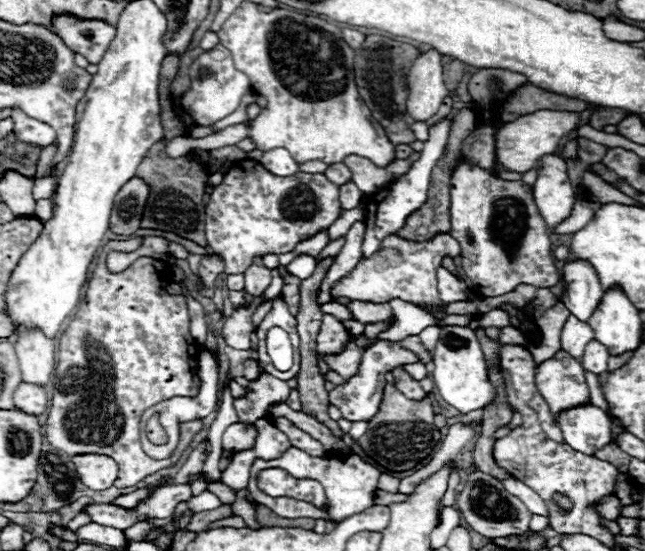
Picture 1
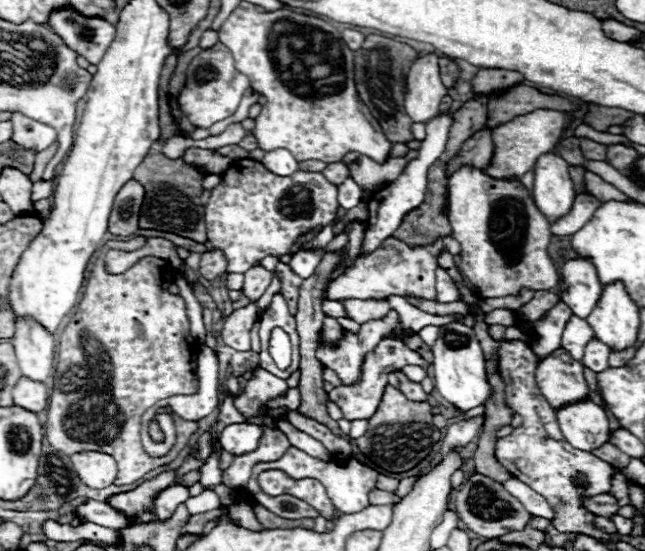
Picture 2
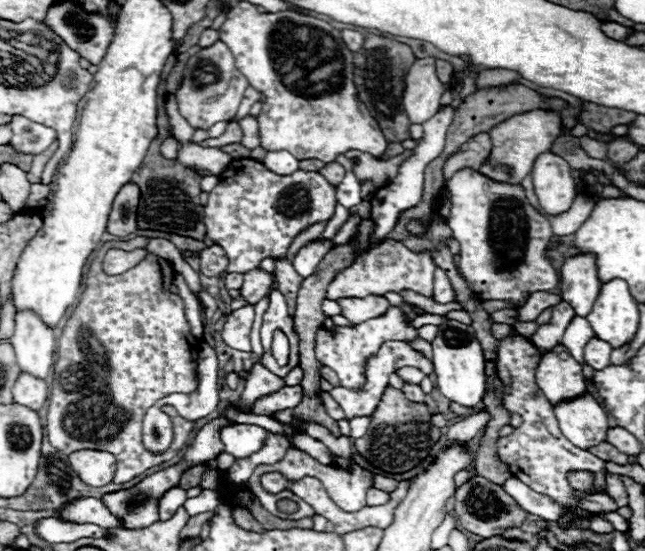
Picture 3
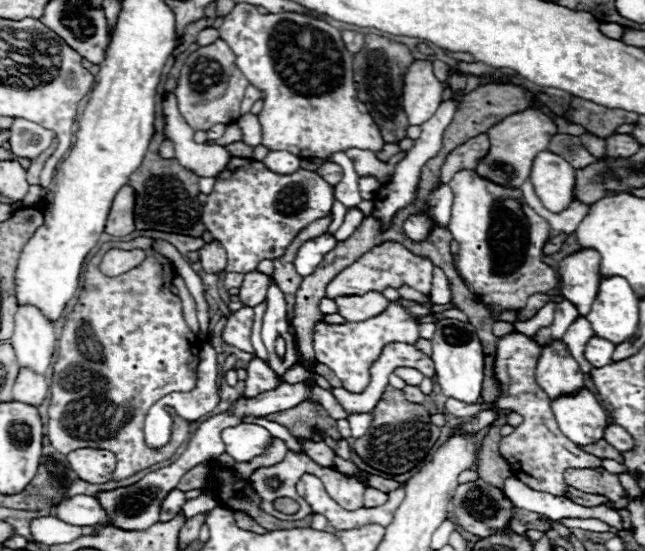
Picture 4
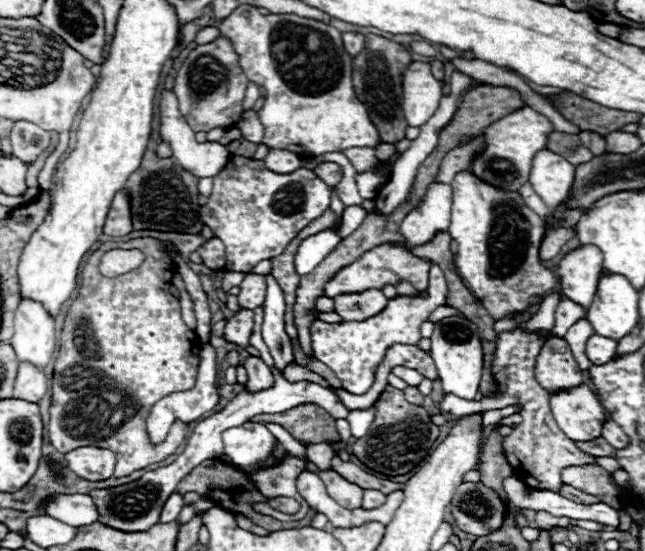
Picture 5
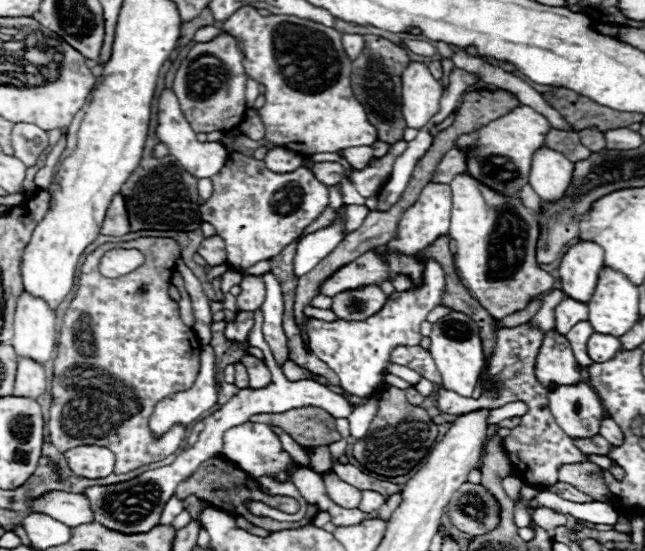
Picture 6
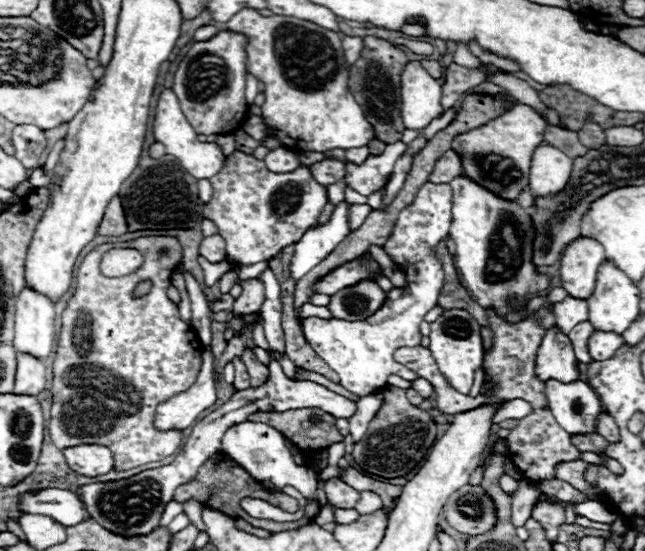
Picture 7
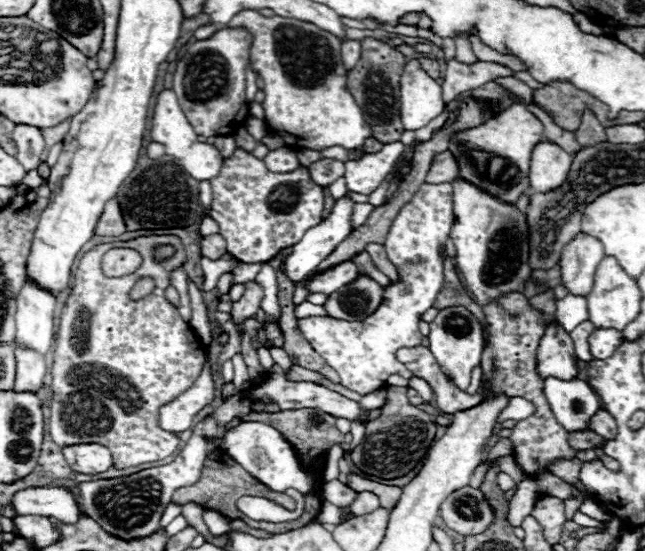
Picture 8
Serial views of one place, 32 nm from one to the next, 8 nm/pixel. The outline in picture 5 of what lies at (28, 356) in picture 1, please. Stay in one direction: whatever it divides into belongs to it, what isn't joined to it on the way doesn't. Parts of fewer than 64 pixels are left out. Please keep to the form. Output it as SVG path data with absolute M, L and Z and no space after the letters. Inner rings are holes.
M20 300L14 316L14 336L10 340L20 362L34 362L46 368L54 356L56 330L54 316L46 312L40 302Z

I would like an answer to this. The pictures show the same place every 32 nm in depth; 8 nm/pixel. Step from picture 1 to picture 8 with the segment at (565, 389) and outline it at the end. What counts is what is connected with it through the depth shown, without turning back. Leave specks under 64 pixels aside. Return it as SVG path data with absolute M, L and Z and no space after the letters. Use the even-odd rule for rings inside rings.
M554 320L550 326L546 326L546 332L538 346L538 374L542 378L554 376L554 378L576 378L578 376L578 364L574 356L574 344L570 334L558 326Z

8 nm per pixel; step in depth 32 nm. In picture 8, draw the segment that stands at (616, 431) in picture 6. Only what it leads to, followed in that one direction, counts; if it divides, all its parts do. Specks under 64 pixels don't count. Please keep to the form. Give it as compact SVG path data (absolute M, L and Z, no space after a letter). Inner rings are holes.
M600 408L590 418L590 430L600 434L602 438L616 438L616 422L614 422L614 418L604 408Z

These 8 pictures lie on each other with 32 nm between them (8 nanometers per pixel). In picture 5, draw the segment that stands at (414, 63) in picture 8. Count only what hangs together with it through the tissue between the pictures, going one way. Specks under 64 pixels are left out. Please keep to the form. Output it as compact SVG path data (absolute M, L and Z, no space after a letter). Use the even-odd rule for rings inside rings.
M412 62L402 74L402 112L408 126L426 124L438 110L442 82L430 72L430 64Z

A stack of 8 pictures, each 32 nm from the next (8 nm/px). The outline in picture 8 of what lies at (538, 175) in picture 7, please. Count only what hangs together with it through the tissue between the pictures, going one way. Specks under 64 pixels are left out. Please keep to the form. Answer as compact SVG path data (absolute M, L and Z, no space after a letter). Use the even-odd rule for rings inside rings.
M542 140L532 150L530 160L530 188L554 190L562 186L566 172L570 170L572 156L554 142Z

